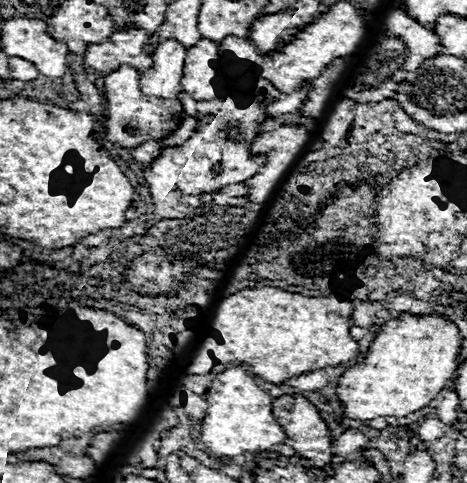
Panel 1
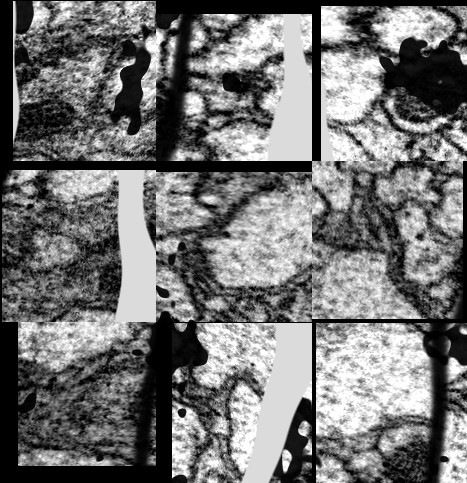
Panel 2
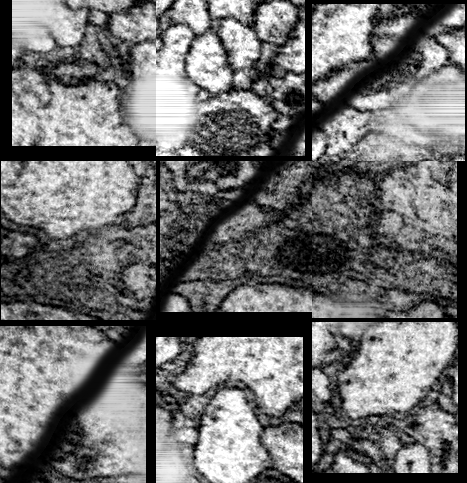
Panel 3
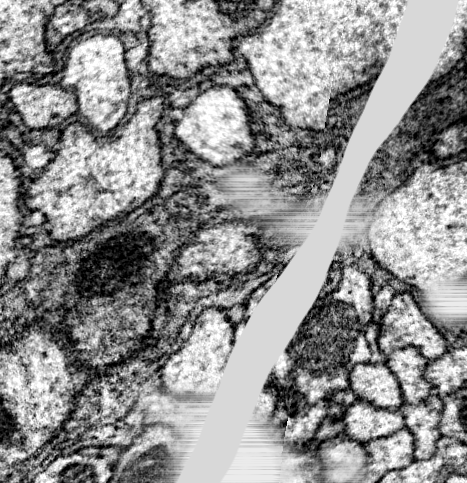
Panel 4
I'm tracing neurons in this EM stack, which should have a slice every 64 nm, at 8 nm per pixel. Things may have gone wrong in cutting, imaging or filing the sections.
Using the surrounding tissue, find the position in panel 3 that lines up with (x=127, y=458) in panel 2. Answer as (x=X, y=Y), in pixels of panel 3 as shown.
(x=105, y=337)

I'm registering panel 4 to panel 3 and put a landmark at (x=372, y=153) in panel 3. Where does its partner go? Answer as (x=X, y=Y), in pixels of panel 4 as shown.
(x=120, y=392)

